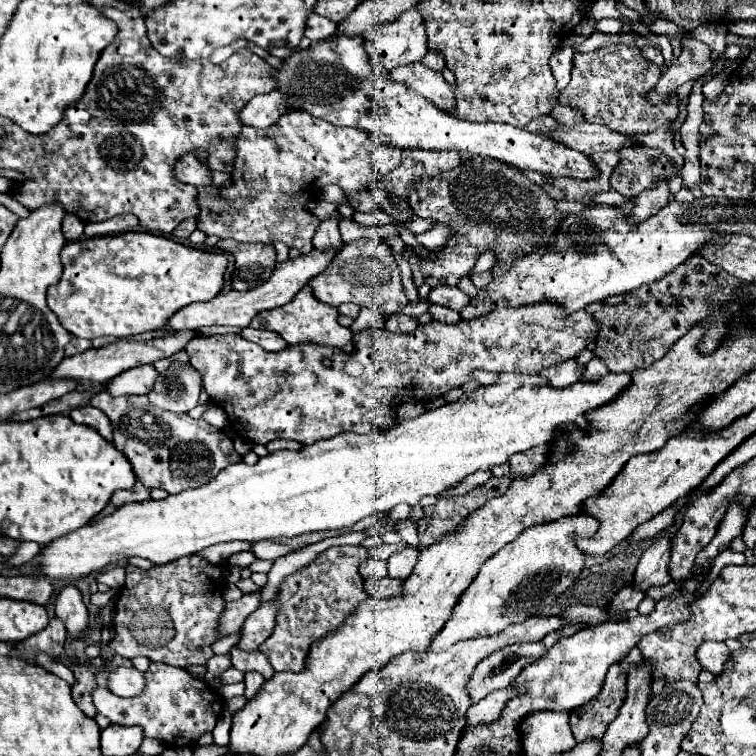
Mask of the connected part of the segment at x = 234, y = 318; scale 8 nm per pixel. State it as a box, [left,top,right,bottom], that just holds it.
[167,249,335,329]

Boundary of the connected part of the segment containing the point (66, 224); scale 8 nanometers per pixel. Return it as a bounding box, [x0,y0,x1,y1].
[63,215,83,241]

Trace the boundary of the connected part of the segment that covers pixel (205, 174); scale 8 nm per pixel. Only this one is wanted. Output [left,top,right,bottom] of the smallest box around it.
[173,153,211,185]

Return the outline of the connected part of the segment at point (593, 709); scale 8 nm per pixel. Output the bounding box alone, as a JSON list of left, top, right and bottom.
[569,665,625,743]

